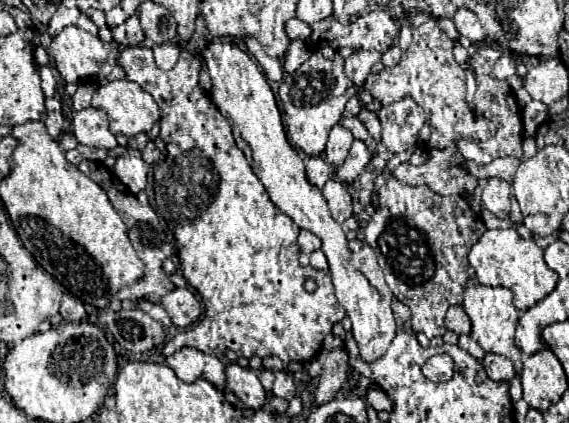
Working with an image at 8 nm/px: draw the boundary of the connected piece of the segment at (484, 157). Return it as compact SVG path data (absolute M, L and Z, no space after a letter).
M456 140L456 148L460 150L460 154L466 158L466 160L474 160L478 164L488 164L492 162L492 156L488 152L484 152L478 142L474 140Z

